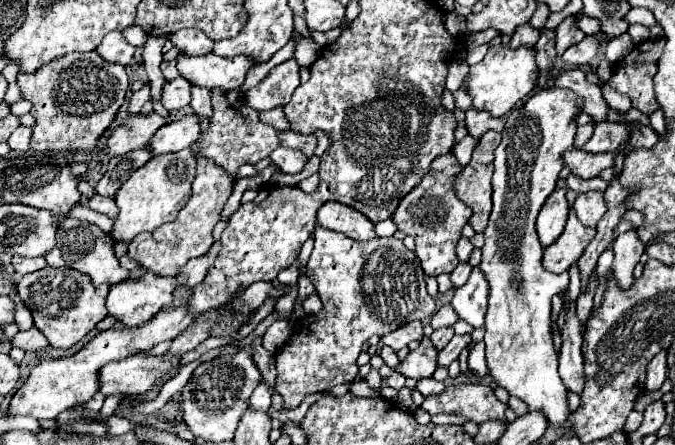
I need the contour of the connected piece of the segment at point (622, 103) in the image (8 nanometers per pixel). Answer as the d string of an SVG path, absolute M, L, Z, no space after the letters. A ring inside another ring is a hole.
M607 84L603 86L603 96L607 100L607 104L619 112L627 112L631 108L631 100L625 94L619 94L615 90L611 90Z

